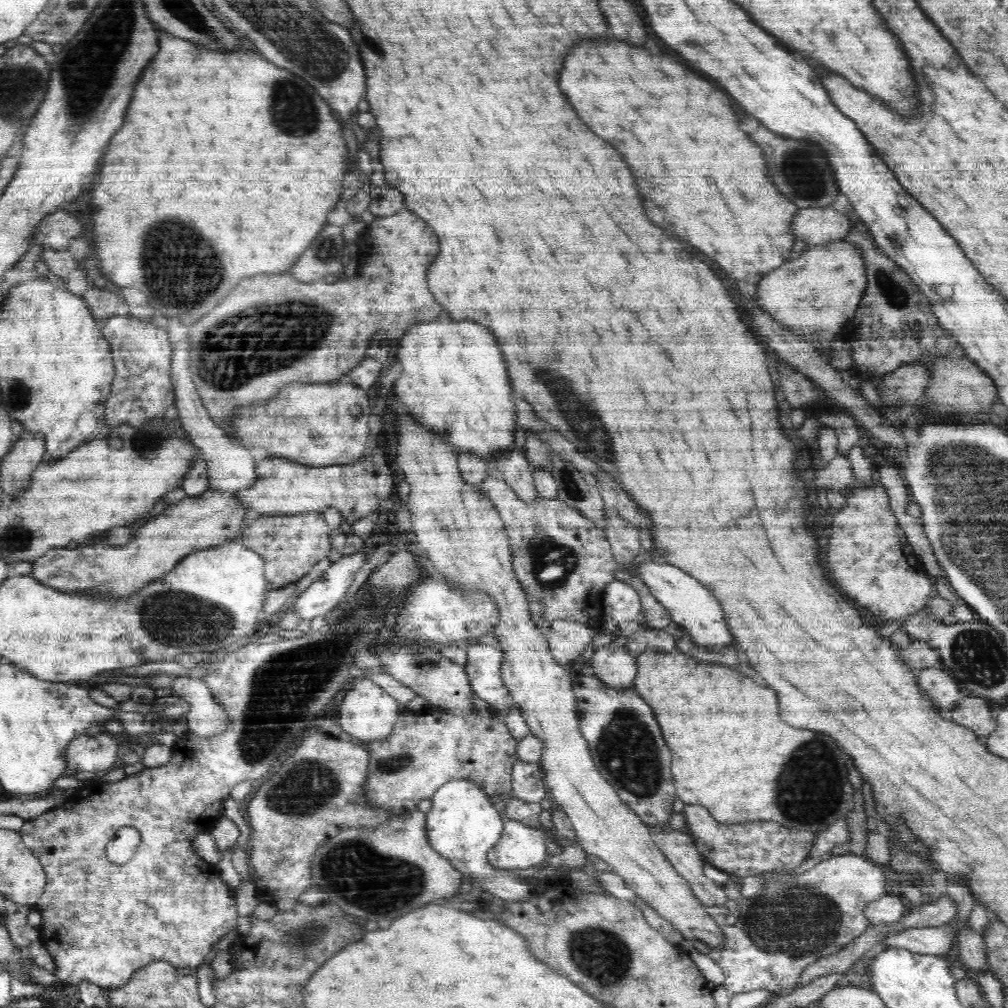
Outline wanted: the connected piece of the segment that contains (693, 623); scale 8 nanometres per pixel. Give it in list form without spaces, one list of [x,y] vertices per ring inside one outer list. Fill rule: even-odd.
[[[650,559],[638,564],[637,577],[648,587],[650,594],[666,608],[674,622],[690,635],[699,650],[706,647],[706,650],[715,651],[721,646],[731,646],[734,638],[717,597],[688,572],[665,562]]]

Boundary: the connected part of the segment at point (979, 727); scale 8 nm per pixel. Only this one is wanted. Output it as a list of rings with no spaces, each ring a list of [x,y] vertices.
[[[963,696],[949,712],[956,724],[973,729],[977,736],[986,738],[997,727],[995,703],[982,696]]]

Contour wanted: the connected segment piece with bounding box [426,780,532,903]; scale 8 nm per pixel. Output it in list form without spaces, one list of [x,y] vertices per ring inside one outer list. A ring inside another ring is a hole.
[[[452,780],[443,786],[433,795],[432,805],[426,813],[426,825],[428,842],[438,854],[450,861],[455,870],[462,873],[465,879],[468,876],[473,878],[472,886],[480,887],[485,894],[492,894],[501,898],[502,901],[526,901],[531,896],[532,887],[530,881],[523,880],[518,876],[500,875],[498,868],[489,866],[487,852],[500,840],[503,833],[504,815],[500,806],[490,802],[490,796],[486,795],[479,787],[479,784],[470,783],[468,780]]]

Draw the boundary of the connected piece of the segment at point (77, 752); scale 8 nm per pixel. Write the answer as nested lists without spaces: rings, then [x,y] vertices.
[[[101,731],[95,736],[84,734],[73,738],[66,746],[67,768],[70,768],[67,777],[76,772],[107,772],[117,762],[120,750],[121,746],[109,732]]]

